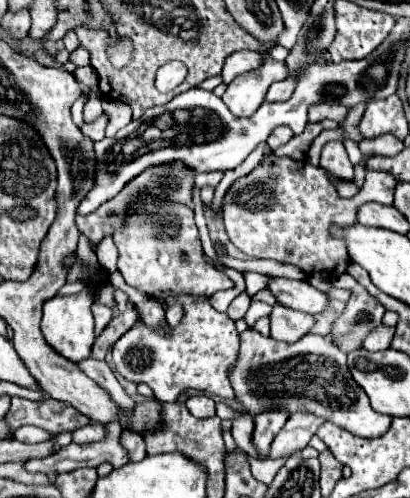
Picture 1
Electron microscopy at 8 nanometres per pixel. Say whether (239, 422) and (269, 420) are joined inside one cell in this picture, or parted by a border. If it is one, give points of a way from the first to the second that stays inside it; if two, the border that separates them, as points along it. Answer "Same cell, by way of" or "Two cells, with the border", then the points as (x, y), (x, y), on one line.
Two cells, with the border (254, 416), (255, 427), (252, 443), (253, 446), (256, 447), (256, 449), (260, 452), (262, 459)

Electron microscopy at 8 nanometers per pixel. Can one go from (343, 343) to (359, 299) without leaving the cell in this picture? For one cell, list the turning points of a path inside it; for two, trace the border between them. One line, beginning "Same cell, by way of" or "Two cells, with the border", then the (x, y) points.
Same cell, by way of (349, 327)

